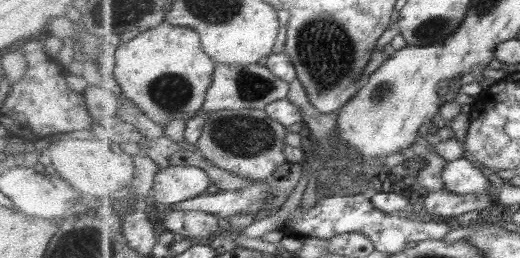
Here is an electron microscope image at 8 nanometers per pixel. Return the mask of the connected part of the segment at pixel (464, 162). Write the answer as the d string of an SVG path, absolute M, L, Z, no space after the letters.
M465 158L449 162L443 169L442 179L446 183L446 191L454 196L490 195L493 188L489 178Z

